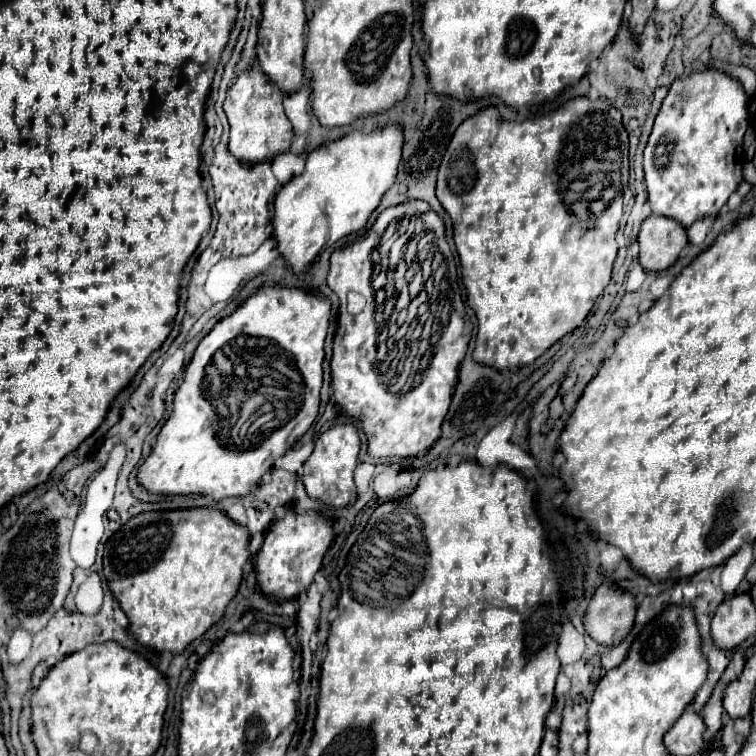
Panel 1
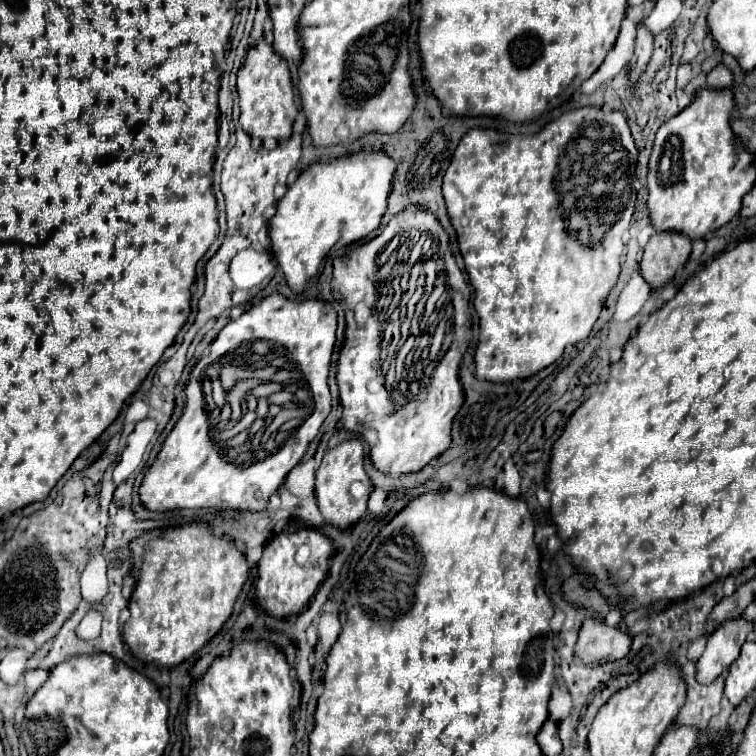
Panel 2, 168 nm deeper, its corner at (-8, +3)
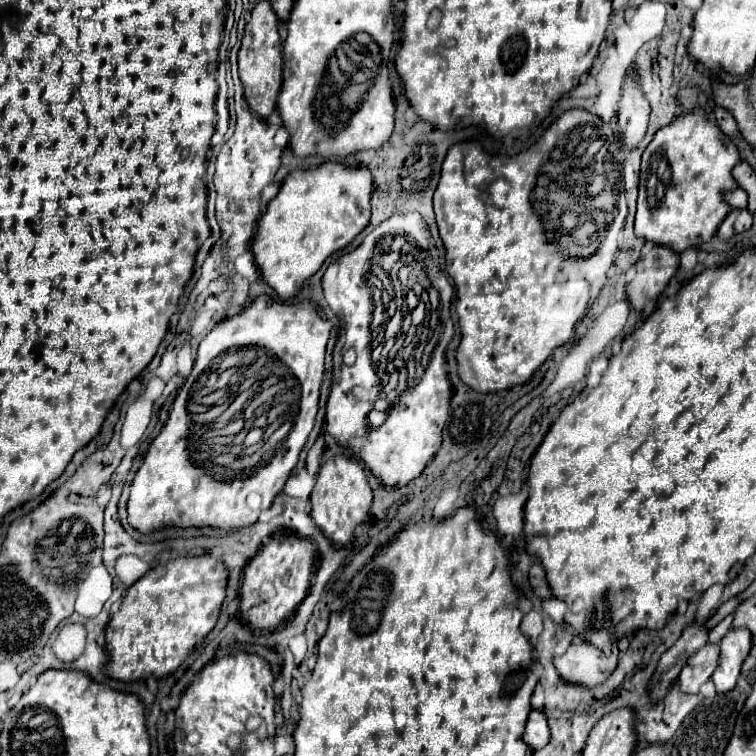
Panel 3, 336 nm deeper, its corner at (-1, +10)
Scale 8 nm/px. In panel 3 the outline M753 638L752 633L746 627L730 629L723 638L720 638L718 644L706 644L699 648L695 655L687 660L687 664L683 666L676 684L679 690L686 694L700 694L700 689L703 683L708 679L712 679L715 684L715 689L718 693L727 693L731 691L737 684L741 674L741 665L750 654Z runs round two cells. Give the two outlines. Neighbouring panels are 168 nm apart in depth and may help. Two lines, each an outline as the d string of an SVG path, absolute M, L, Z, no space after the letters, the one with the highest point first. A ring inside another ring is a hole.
M746 627L730 629L723 638L720 638L719 664L710 677L718 693L727 693L736 686L741 674L741 665L750 654L754 640Z
M706 644L683 666L676 684L686 694L700 694L703 683L713 675L719 664L720 648L718 644Z

